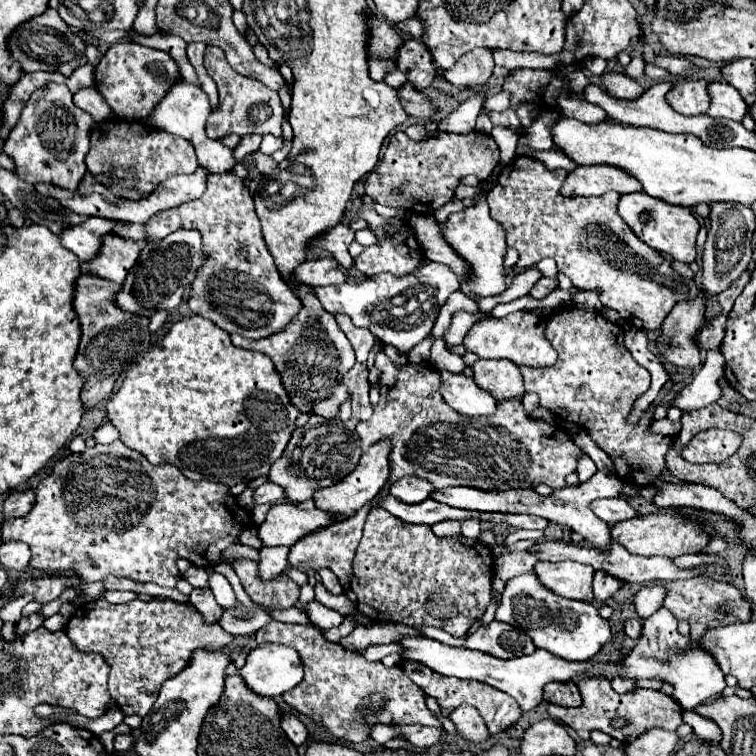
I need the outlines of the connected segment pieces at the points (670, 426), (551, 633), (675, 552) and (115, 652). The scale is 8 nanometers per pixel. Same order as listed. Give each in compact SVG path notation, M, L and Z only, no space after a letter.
M667 418L663 420L653 420L649 424L649 430L653 434L663 434L663 436L669 436L669 434L677 434L681 430L681 424L679 422L669 422Z
M535 572L511 578L507 582L503 602L495 612L495 620L513 624L515 628L527 632L537 648L545 648L569 662L585 662L587 658L593 658L613 636L609 620L603 620L591 602L567 600L553 594L539 584Z
M649 514L649 516L637 516L631 520L613 524L611 536L615 542L625 546L631 554L675 558L681 554L697 554L699 550L703 550L711 538L711 530L697 526L695 522L687 522L685 518L679 518L673 514Z
M97 600L85 604L69 618L65 632L79 652L97 652L111 666L109 694L125 716L145 716L155 704L161 684L187 666L195 648L217 650L233 640L219 624L203 626L203 616L193 606L157 600L133 600L129 604Z

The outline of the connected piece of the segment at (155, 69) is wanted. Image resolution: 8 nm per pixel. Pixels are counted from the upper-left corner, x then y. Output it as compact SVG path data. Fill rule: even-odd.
M121 40L105 52L99 66L95 68L95 86L103 94L105 102L113 112L123 120L145 120L151 116L151 110L159 104L165 90L179 82L181 70L169 52L143 46L135 40Z

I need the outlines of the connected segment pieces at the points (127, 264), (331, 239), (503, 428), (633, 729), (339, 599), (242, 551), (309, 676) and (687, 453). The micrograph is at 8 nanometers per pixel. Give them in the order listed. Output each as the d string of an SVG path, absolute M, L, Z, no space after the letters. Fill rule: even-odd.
M105 234L101 238L101 248L95 254L95 258L89 262L81 262L81 272L121 284L127 272L135 266L139 252L141 246L137 242Z
M337 224L337 226L333 226L331 230L327 230L325 234L313 238L309 246L311 246L311 248L323 248L323 250L331 252L331 256L339 262L339 266L341 266L345 272L349 272L349 269L354 265L354 259L350 256L349 252L347 252L351 240L353 240L353 232L351 232L347 226Z
M379 352L375 360L377 360L375 366L379 370L381 400L375 406L373 416L367 422L361 422L357 426L357 434L361 438L363 452L367 452L373 444L381 440L391 442L391 452L389 452L391 478L377 498L387 498L389 486L395 484L395 480L405 478L407 474L431 482L435 490L443 490L451 486L475 486L481 490L509 490L509 488L525 488L525 486L535 488L537 484L547 484L553 490L557 490L557 488L565 488L565 476L575 472L577 460L585 456L585 452L579 446L575 446L569 430L531 418L529 412L523 408L521 400L499 402L497 412L493 416L463 416L451 410L451 406L443 402L443 396L439 394L441 374L437 368L433 368L433 364L407 362L403 366L397 366L395 362L389 360L385 352Z
M583 676L581 680L577 680L577 686L583 696L583 704L579 708L565 708L565 706L557 706L557 704L549 704L547 712L551 718L557 718L557 720L565 722L567 726L571 726L583 742L591 740L593 730L601 730L601 732L627 744L627 742L633 742L639 734L643 734L649 728L663 728L663 730L675 732L683 724L683 720L681 720L683 708L671 696L667 696L659 690L639 688L639 690L633 690L627 694L617 694L611 688L611 680L605 676ZM617 718L627 720L623 728L613 726L613 720L617 720Z
M317 582L315 585L314 592L316 599L320 603L343 615L351 613L355 608L355 604L353 604L344 594L333 595L329 593L320 582Z
M240 543L232 544L223 552L223 558L226 564L236 559L249 558L256 562L259 562L260 556L259 551Z
M271 622L255 632L257 646L283 644L299 652L305 678L283 694L283 700L297 712L309 716L337 740L361 744L371 740L371 724L423 724L437 726L437 718L425 704L425 692L405 676L399 666L385 668L381 662L369 662L359 652L345 650L339 642L329 642L313 626Z
M703 430L685 448L683 458L693 464L725 462L741 446L743 436L731 430Z

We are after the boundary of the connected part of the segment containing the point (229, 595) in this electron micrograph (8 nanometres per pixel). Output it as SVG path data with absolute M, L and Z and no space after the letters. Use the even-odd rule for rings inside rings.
M215 572L209 576L208 581L217 603L222 608L234 608L236 596L228 580L222 574Z

